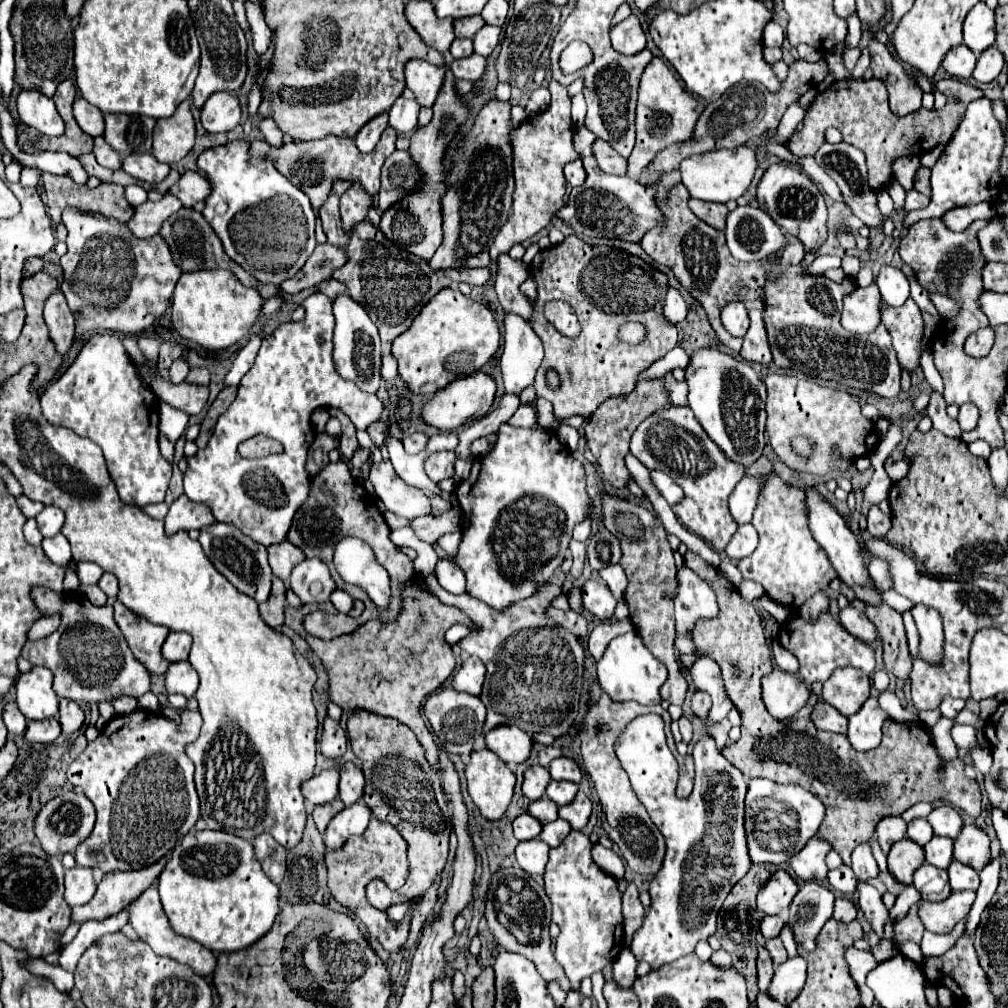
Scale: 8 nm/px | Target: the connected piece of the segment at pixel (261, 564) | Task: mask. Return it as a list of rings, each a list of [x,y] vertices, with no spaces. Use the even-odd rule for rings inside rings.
[[[214,524],[200,528],[200,544],[204,548],[204,554],[214,564],[214,568],[242,594],[254,598],[256,602],[266,602],[272,588],[272,570],[266,558],[266,546],[250,540],[246,534],[242,534],[238,528],[230,524]]]

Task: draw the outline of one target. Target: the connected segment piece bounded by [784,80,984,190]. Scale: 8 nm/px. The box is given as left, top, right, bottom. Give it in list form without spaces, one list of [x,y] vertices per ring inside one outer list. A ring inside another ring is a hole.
[[[838,80],[828,90],[820,92],[806,112],[802,132],[794,134],[784,146],[796,156],[814,156],[814,150],[824,142],[824,130],[834,126],[842,132],[844,142],[866,152],[868,166],[868,184],[872,190],[882,188],[892,178],[892,162],[898,156],[906,154],[924,154],[938,144],[950,142],[954,130],[964,118],[966,106],[974,98],[982,98],[982,90],[960,82],[960,80],[942,80],[942,92],[946,92],[946,106],[942,110],[932,110],[928,114],[908,114],[896,118],[888,108],[888,92],[882,80]],[[916,146],[916,150],[914,150]]]

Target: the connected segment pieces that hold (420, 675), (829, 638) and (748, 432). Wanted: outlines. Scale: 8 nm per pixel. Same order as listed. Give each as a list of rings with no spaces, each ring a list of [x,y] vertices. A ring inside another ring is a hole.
[[[410,584],[404,596],[406,596],[404,610],[396,622],[382,624],[380,620],[368,620],[354,632],[336,636],[332,640],[322,640],[318,636],[308,634],[302,628],[304,616],[316,610],[322,610],[331,615],[337,614],[338,611],[330,601],[306,604],[300,609],[287,606],[285,624],[288,624],[294,632],[298,632],[316,652],[316,656],[324,662],[328,676],[330,676],[328,694],[334,704],[338,704],[348,714],[360,708],[360,710],[368,710],[380,716],[400,720],[402,724],[412,728],[418,742],[426,750],[426,760],[436,772],[440,772],[440,760],[438,760],[440,752],[434,744],[430,730],[426,728],[420,706],[432,692],[436,692],[448,680],[448,676],[452,674],[456,666],[452,648],[444,640],[446,630],[452,624],[464,624],[470,628],[470,632],[474,632],[474,622],[460,608],[444,606],[428,592],[422,592],[418,584]],[[420,614],[426,614],[424,626],[416,630]]]
[[[824,614],[820,616],[816,622],[804,620],[804,618],[790,618],[786,624],[782,624],[780,628],[780,636],[778,642],[790,650],[798,662],[800,662],[800,676],[804,678],[804,682],[810,686],[814,680],[826,682],[830,678],[830,674],[840,668],[840,666],[854,666],[860,668],[866,674],[872,674],[876,660],[874,660],[874,650],[868,644],[858,644],[860,640],[850,636],[832,616]]]
[[[700,348],[692,352],[690,362],[684,370],[686,384],[688,384],[688,406],[706,430],[706,434],[730,456],[730,460],[750,466],[754,464],[762,450],[764,450],[764,424],[766,424],[766,390],[758,380],[726,380],[724,366],[730,366],[728,374],[732,372],[732,366],[750,366],[746,360],[736,360],[732,354],[726,354],[718,348]]]

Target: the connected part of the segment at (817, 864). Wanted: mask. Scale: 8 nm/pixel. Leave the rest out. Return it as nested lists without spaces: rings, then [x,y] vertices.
[[[816,838],[808,840],[806,846],[798,854],[794,854],[790,860],[794,874],[800,880],[822,880],[822,878],[826,878],[828,868],[824,864],[824,856],[830,848],[832,846],[828,842],[822,842]]]

